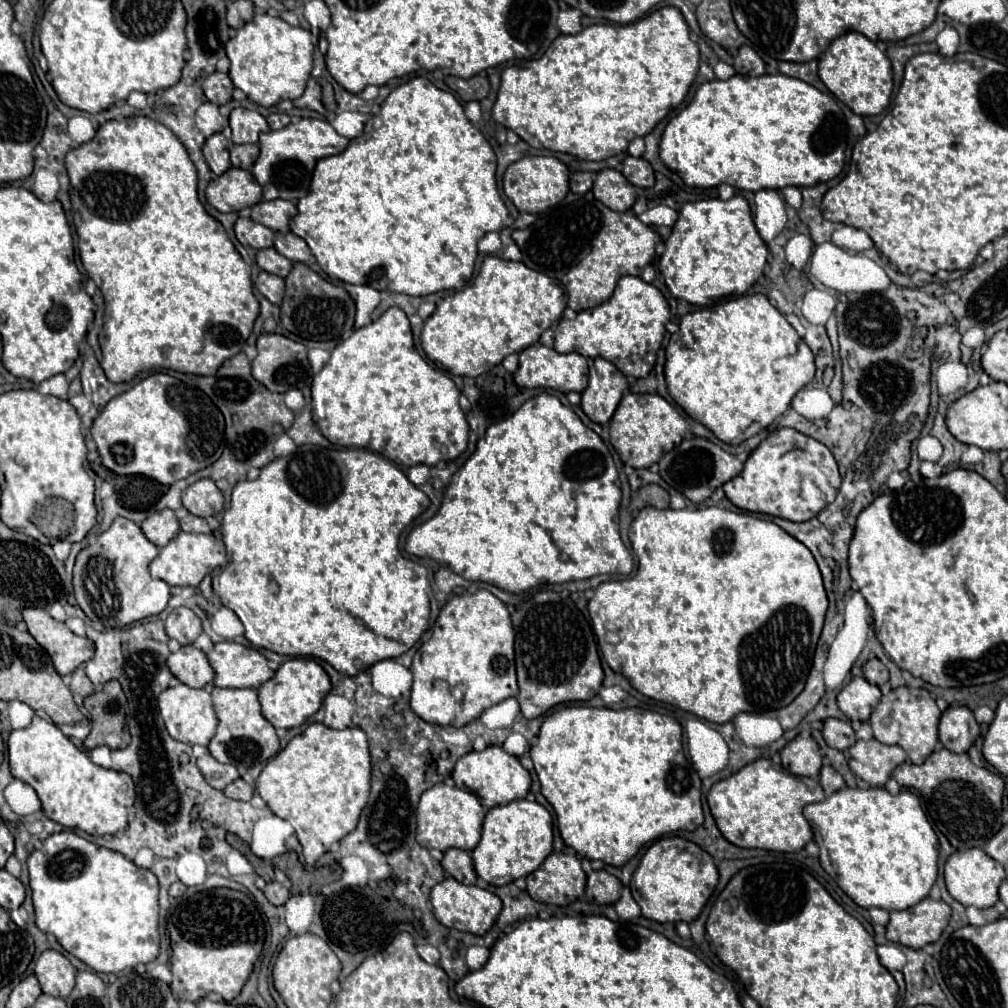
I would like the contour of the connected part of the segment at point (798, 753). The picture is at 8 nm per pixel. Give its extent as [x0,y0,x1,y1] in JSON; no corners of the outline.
[781,735,823,779]

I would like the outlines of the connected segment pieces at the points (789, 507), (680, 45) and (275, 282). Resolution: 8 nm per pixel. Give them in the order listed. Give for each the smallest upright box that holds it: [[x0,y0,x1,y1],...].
[[723,429,841,521],[493,7,699,161],[255,271,285,305]]

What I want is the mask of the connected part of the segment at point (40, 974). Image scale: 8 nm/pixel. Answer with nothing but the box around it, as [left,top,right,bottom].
[35,951,77,999]

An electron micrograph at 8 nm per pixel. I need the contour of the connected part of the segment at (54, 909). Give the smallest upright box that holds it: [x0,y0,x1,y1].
[27,831,159,973]

